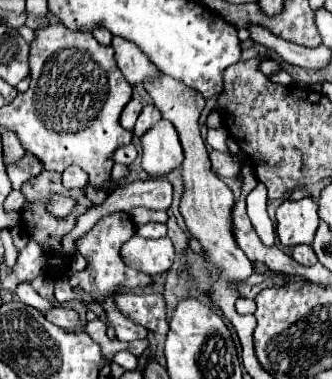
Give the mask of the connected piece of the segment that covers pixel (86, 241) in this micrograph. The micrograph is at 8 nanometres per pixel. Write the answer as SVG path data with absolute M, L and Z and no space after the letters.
M113 213L113 215L103 217L87 235L83 235L77 241L77 251L87 259L87 267L83 271L67 271L65 277L63 277L73 289L89 293L93 297L93 301L97 301L105 309L109 325L115 329L117 339L121 339L121 341L145 339L147 337L147 329L143 325L131 321L125 313L121 313L121 309L115 305L115 295L119 295L123 291L145 289L145 287L153 285L153 279L149 275L143 275L141 271L133 271L119 257L121 245L129 237L133 237L133 233L135 233L135 223L131 221L131 217L127 213Z

